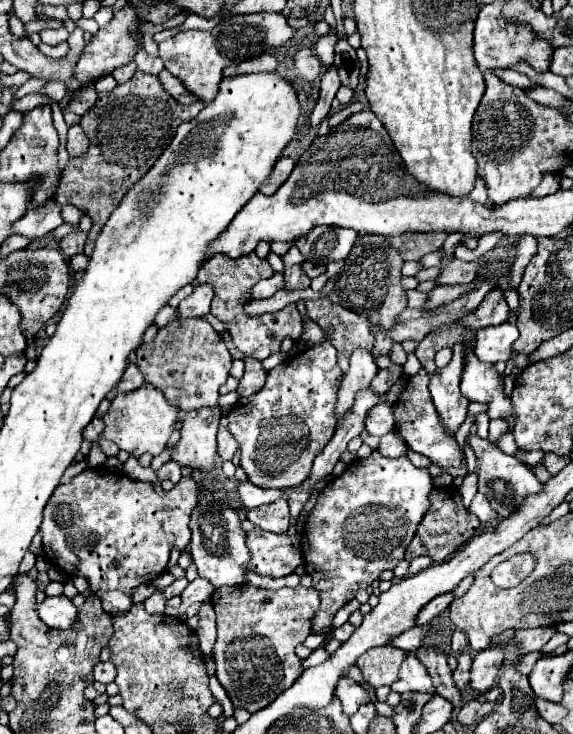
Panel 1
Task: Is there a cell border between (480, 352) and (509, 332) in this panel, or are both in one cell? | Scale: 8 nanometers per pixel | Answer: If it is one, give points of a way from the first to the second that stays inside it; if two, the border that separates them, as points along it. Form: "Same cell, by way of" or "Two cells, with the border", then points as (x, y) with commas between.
Same cell, by way of (495, 334)

